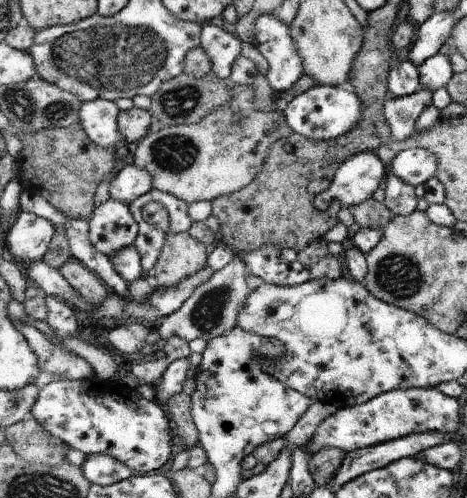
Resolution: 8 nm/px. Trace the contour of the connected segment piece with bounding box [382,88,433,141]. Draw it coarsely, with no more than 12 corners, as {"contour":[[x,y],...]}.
{"contour":[[420,88],[398,98],[389,94],[382,110],[392,138],[408,139],[417,118],[432,104]]}

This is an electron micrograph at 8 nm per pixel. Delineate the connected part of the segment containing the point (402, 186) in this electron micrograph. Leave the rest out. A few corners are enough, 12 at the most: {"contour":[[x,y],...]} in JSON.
{"contour":[[388,170],[383,203],[392,214],[416,211],[414,187]]}

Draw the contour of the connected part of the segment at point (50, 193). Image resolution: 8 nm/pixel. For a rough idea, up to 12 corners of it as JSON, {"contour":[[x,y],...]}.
{"contour":[[79,122],[14,130],[21,188],[88,222],[116,148]]}

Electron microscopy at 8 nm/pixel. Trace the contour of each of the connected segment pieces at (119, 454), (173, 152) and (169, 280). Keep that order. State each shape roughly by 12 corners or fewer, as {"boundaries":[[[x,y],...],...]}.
{"boundaries":[[[119,379],[45,385],[30,412],[85,455],[160,470],[170,426]],[[253,85],[196,124],[139,139],[133,162],[188,204],[261,173],[283,103]],[[189,233],[168,236],[151,273],[171,287],[204,269],[206,248]]]}

